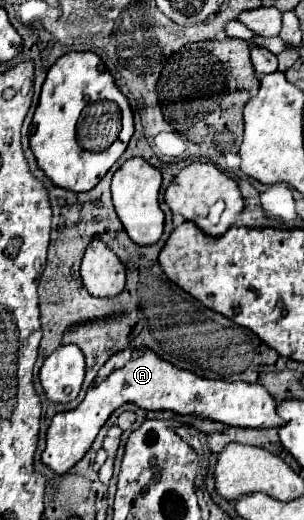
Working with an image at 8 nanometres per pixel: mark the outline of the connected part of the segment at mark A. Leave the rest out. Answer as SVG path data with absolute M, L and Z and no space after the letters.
M122 350L102 366L78 408L60 412L52 418L46 434L46 450L42 454L42 462L56 474L66 474L92 446L110 414L126 402L132 402L142 410L170 410L182 416L208 418L238 428L268 430L282 424L274 398L270 398L262 386L246 382L206 380L192 374L190 370L172 366L170 362L158 358L152 350Z

